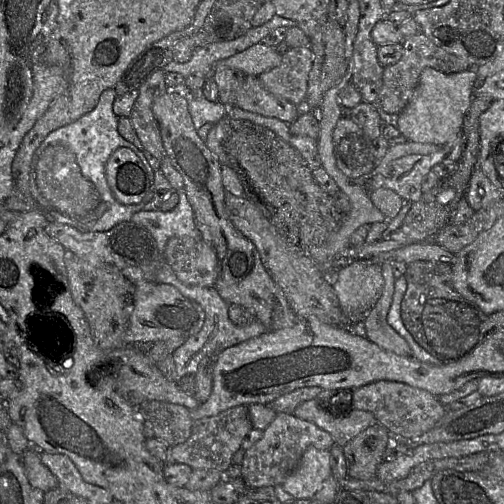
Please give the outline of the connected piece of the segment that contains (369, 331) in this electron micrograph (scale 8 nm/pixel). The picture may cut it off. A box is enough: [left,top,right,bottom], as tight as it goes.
[364,262,412,356]

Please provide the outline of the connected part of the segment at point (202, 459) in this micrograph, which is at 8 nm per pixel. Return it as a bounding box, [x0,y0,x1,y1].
[163,405,251,473]

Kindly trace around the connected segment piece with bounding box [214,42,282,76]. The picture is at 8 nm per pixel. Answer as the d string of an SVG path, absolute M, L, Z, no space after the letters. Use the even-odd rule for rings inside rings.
M259 42L242 52L218 61L214 68L233 68L242 71L247 76L259 76L278 66L281 60L282 54L275 47Z

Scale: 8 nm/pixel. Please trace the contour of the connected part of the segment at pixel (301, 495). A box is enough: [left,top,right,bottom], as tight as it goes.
[281,447,331,499]

